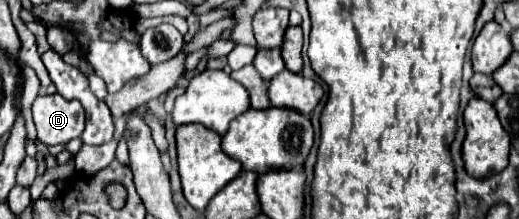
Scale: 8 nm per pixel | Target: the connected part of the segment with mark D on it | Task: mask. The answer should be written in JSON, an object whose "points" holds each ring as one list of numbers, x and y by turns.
{"points":[[60,94,38,96,32,106,38,140,44,144,66,144,80,138,84,132,84,108,76,100,66,100]]}

